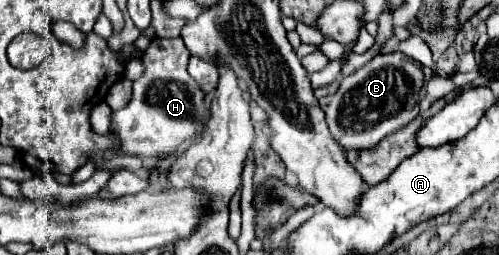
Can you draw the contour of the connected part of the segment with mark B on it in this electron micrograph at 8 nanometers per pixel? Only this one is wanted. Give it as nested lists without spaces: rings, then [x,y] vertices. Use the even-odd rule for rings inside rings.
[[[388,53],[388,55],[374,55],[366,65],[352,71],[350,75],[340,79],[340,87],[334,95],[328,95],[326,99],[320,99],[320,107],[326,113],[328,129],[342,145],[342,149],[372,149],[388,137],[390,133],[402,129],[420,113],[420,89],[424,85],[424,73],[422,67],[414,63],[404,63],[402,67],[396,67],[396,59],[410,59],[404,53]],[[414,95],[414,103],[408,101],[408,97]]]

